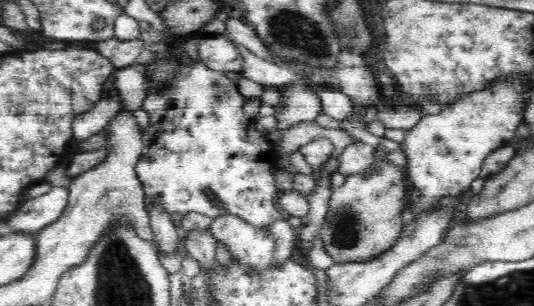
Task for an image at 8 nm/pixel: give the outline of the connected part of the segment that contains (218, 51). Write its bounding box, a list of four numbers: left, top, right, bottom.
[198,34,244,73]

